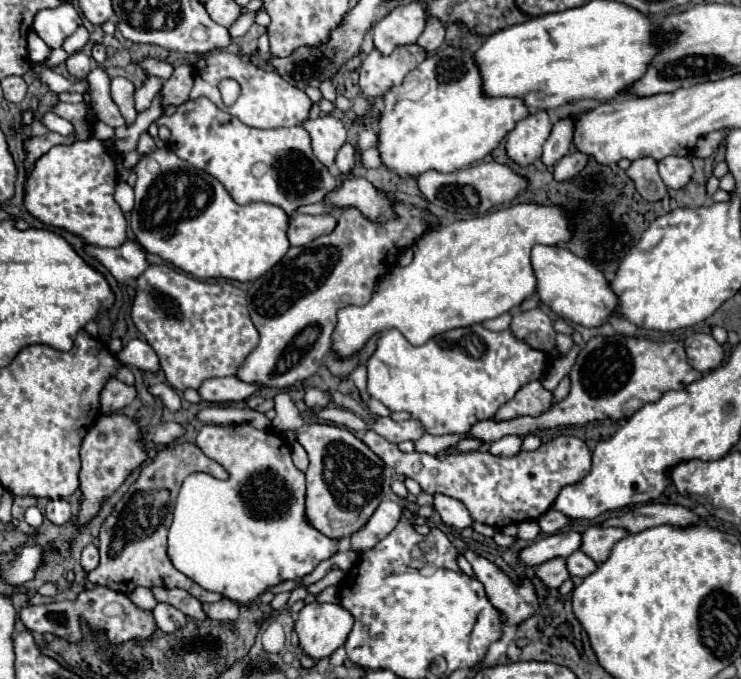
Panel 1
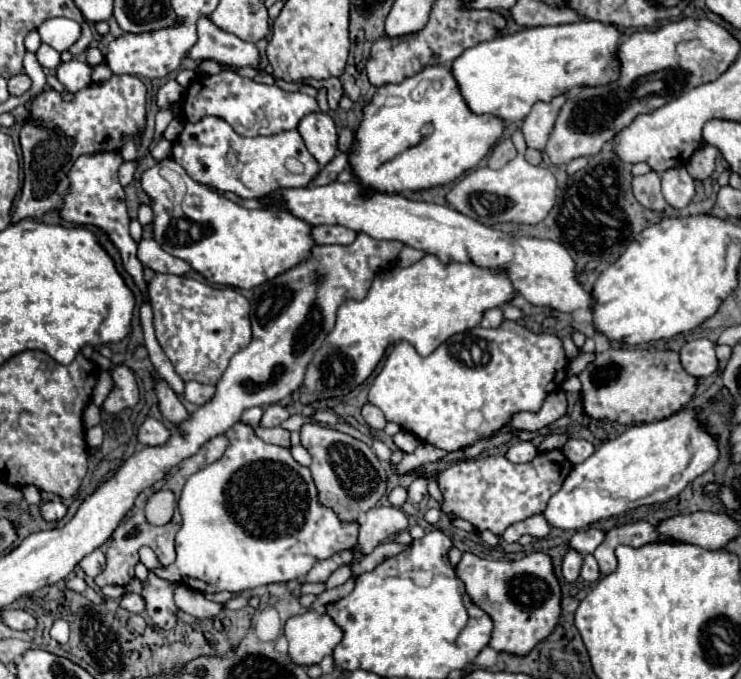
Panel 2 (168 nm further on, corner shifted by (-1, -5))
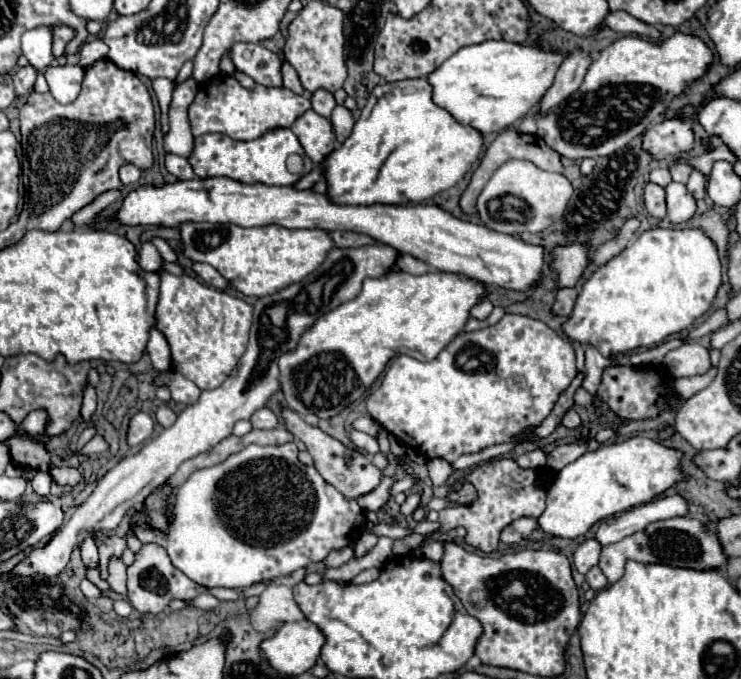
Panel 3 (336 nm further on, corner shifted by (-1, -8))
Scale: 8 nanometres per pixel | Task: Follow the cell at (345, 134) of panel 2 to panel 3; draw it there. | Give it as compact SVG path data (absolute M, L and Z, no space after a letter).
M336 106L334 112L332 112L332 116L330 116L330 122L332 122L332 126L334 126L336 140L342 144L342 142L350 136L350 132L352 132L352 128L354 128L352 112L346 110L344 106Z

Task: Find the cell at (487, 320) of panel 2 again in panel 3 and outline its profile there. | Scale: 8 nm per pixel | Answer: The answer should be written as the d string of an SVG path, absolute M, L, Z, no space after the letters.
M484 300L482 304L474 306L470 314L472 314L472 318L476 318L476 320L486 320L486 318L492 314L492 302L490 302L490 300Z

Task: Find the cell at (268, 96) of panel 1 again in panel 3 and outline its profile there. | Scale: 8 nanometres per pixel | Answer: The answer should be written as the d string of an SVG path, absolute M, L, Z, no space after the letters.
M218 76L198 90L188 108L188 118L194 136L222 132L234 140L254 140L264 132L290 128L306 110L310 110L310 100L294 94L288 88L268 88L258 84L254 90L246 90L234 76Z

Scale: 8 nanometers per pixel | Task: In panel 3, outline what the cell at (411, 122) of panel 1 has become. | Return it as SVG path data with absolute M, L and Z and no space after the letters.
M426 78L378 84L370 92L368 102L362 108L362 114L354 124L352 134L324 162L328 194L330 198L334 198L334 202L352 206L418 204L460 182L464 174L472 168L472 164L478 160L482 144L484 144L482 132L478 132L472 126L460 124L448 110L434 104L432 84Z

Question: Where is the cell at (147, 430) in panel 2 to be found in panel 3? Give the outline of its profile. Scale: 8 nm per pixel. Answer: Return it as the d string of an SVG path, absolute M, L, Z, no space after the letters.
M138 412L132 422L130 422L130 430L128 430L128 444L136 446L142 444L144 440L148 440L154 432L154 420L146 414L146 412Z

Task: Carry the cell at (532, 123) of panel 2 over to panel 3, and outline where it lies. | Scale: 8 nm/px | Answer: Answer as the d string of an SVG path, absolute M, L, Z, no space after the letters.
M570 52L566 56L566 60L562 62L562 66L558 68L554 84L548 88L548 92L540 100L538 114L546 114L550 108L554 108L554 104L560 104L570 94L574 94L580 88L588 66L590 66L590 58L586 58L578 52Z

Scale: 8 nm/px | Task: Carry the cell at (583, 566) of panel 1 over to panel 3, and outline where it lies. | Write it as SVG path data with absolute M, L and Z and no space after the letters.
M594 566L594 568L588 570L588 574L586 574L586 582L588 582L590 588L594 588L594 590L602 590L602 588L608 586L606 576L602 574L602 570L600 570L598 566Z

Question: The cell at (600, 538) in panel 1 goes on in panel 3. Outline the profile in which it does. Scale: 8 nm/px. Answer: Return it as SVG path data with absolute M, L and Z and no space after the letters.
M684 516L684 518L670 518L670 520L654 522L646 530L626 536L622 542L604 546L600 552L598 566L610 584L622 578L626 560L636 560L636 562L646 562L646 564L658 562L658 564L670 564L670 566L694 568L694 570L710 570L710 568L720 568L724 564L724 552L716 534L706 532L702 522Z

